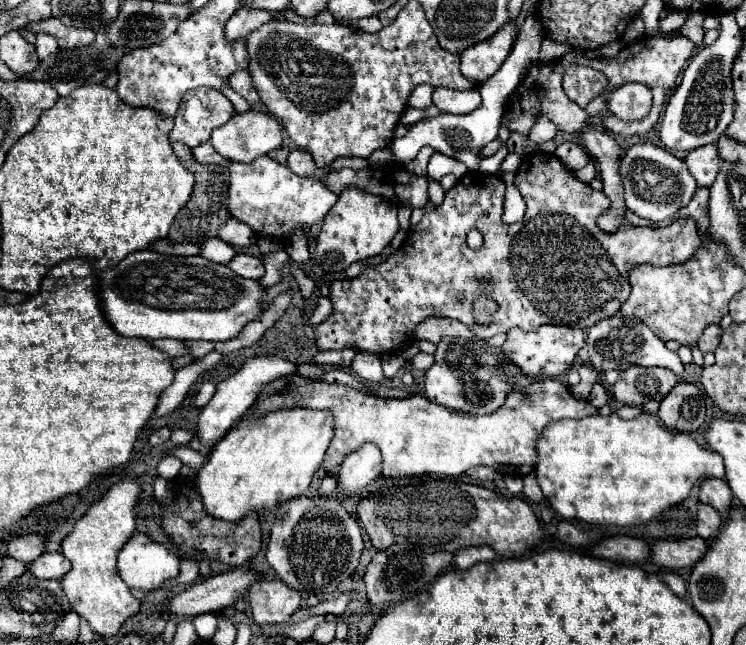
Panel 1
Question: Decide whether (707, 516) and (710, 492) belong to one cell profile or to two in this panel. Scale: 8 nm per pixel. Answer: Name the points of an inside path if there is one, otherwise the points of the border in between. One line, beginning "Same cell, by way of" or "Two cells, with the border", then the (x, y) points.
Two cells, with the border (699, 503), (709, 504), (710, 506), (712, 506), (712, 508), (715, 508), (721, 514), (721, 517), (725, 519)

